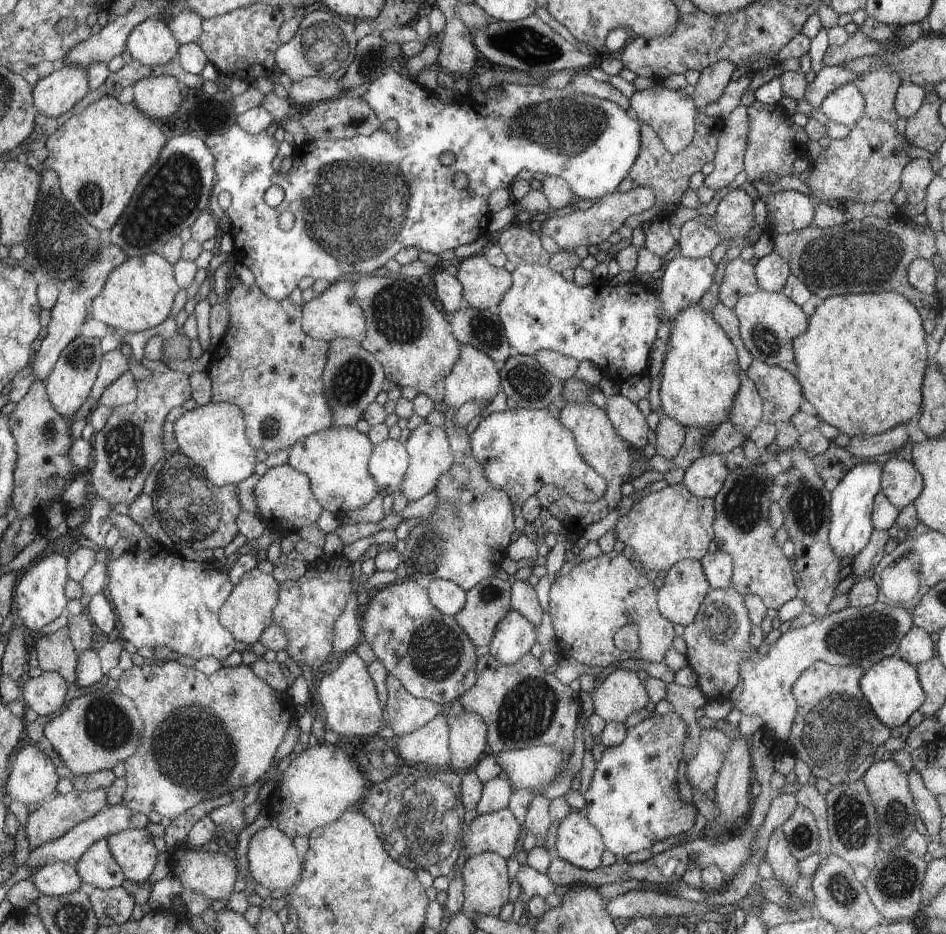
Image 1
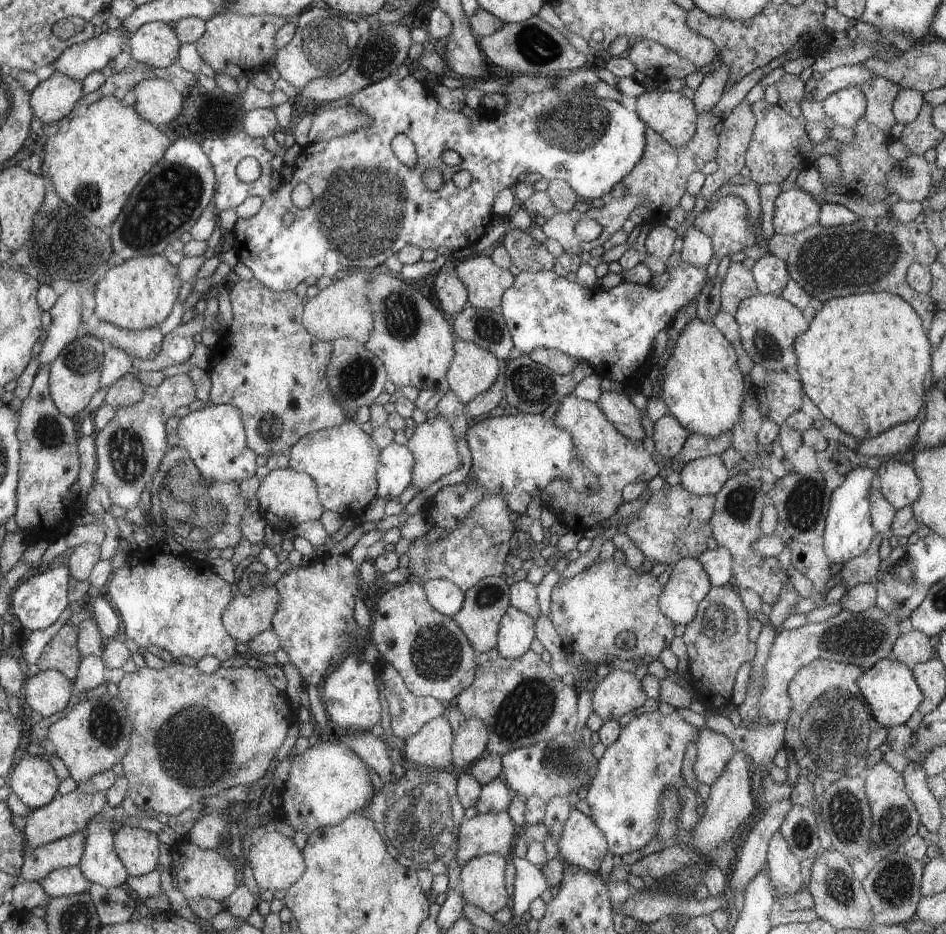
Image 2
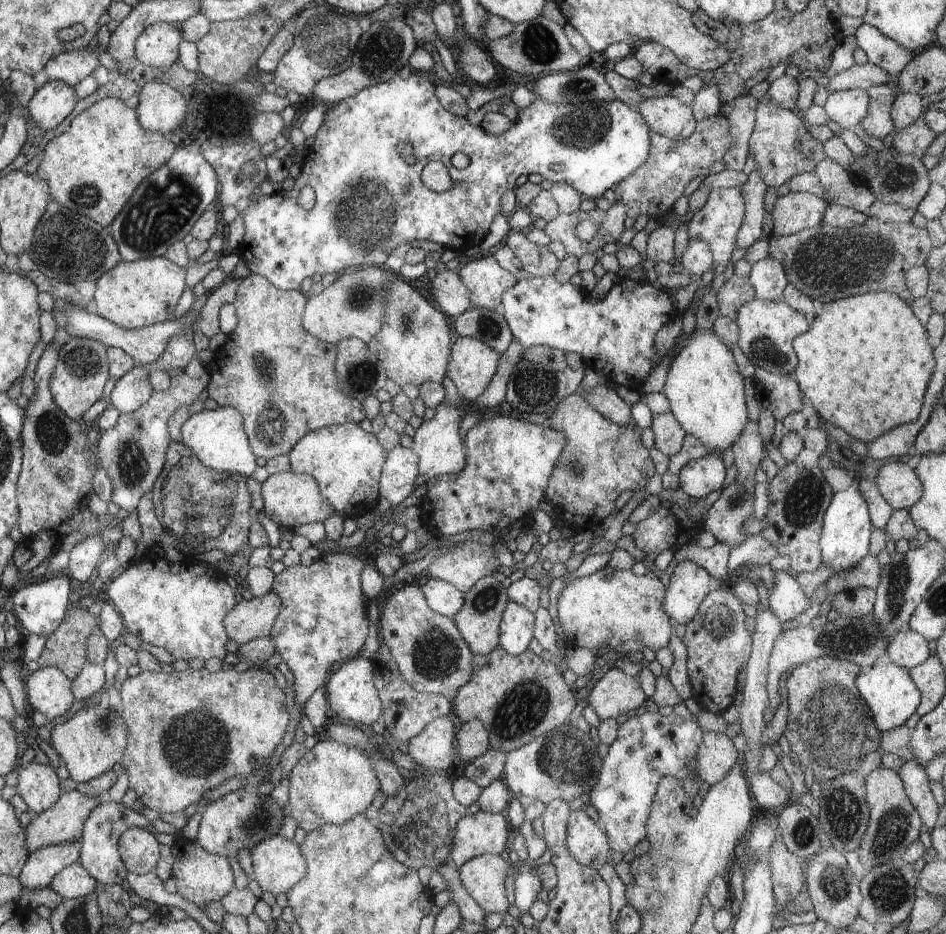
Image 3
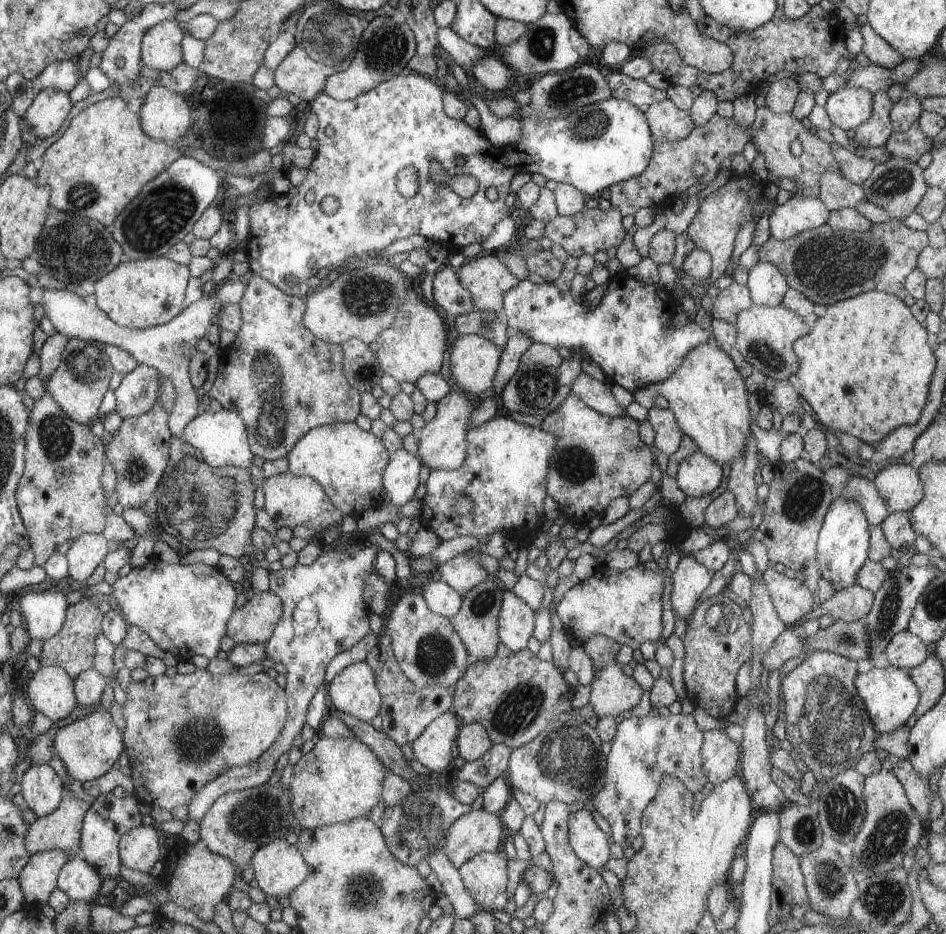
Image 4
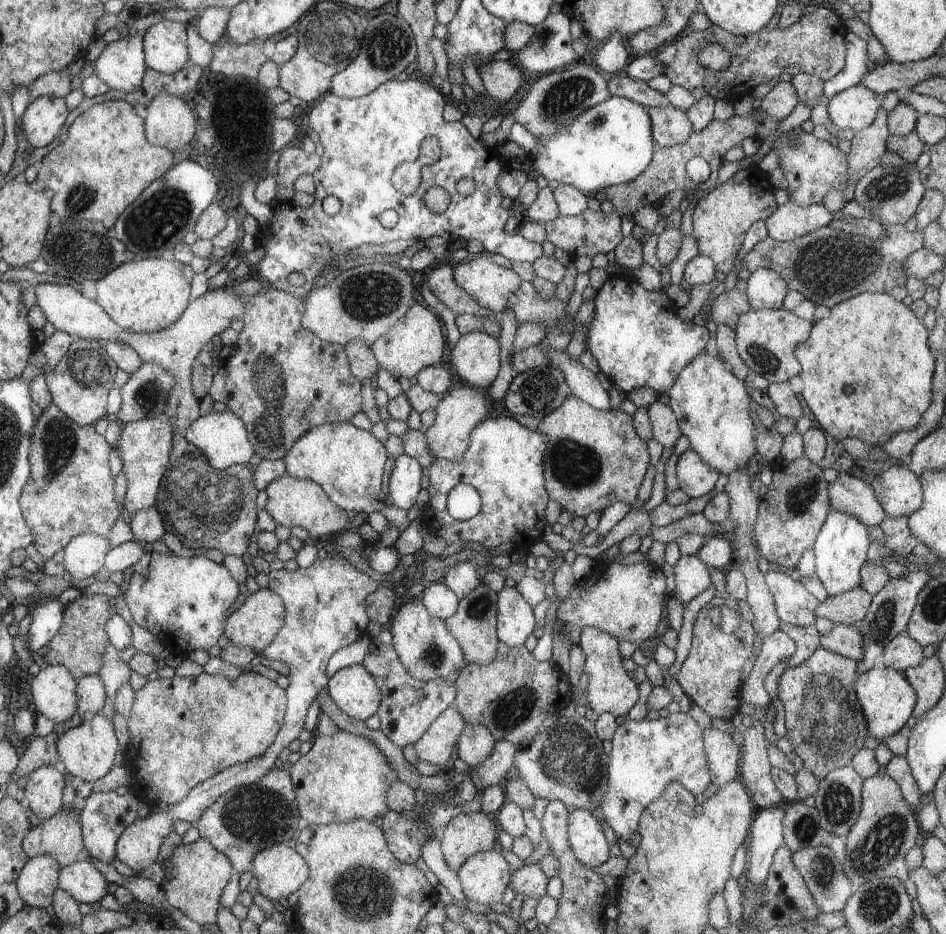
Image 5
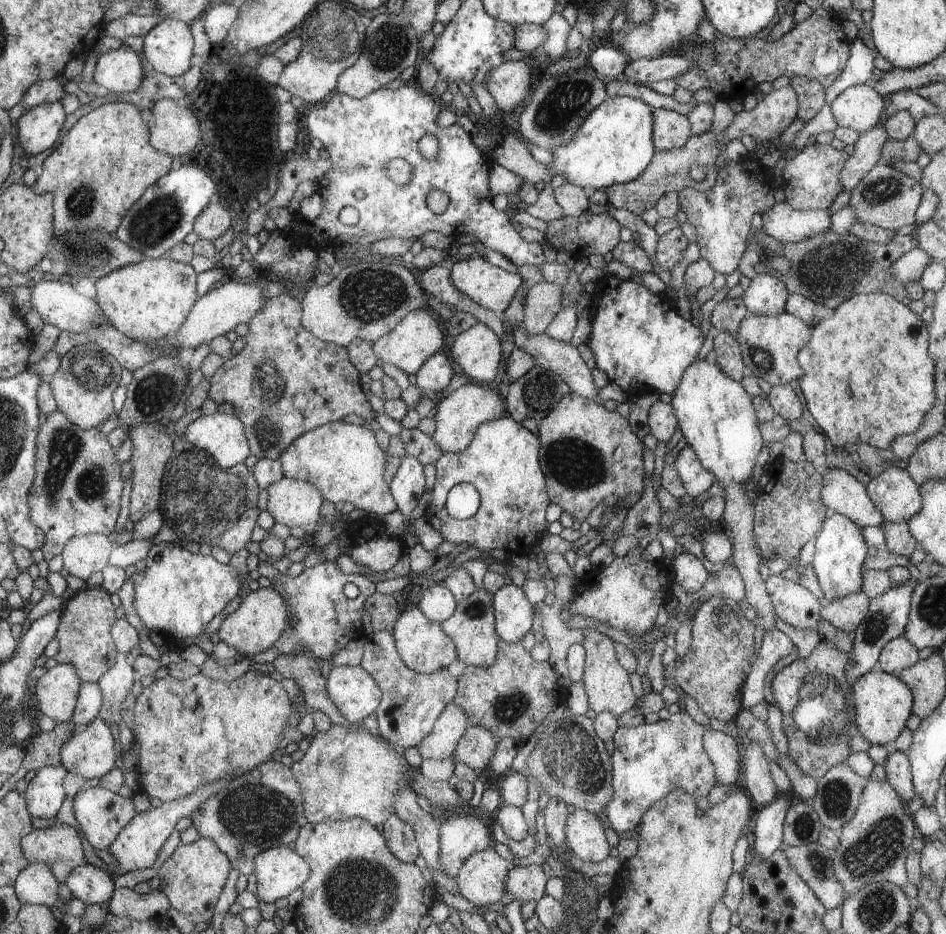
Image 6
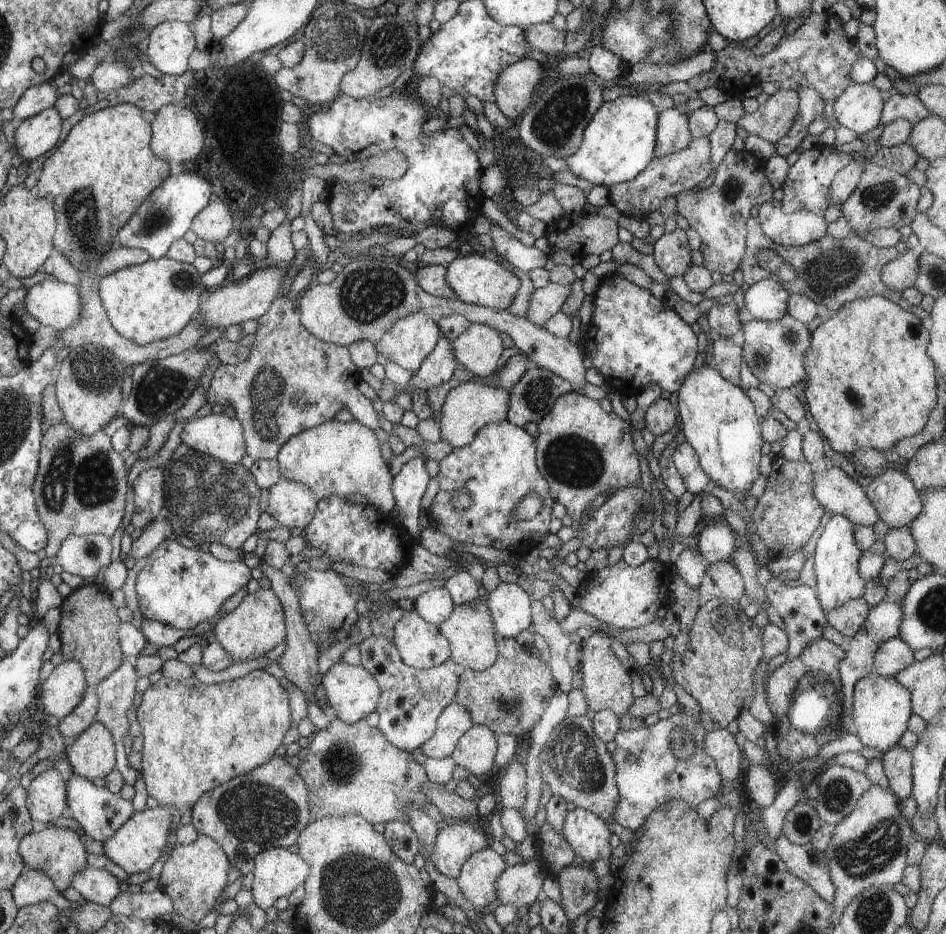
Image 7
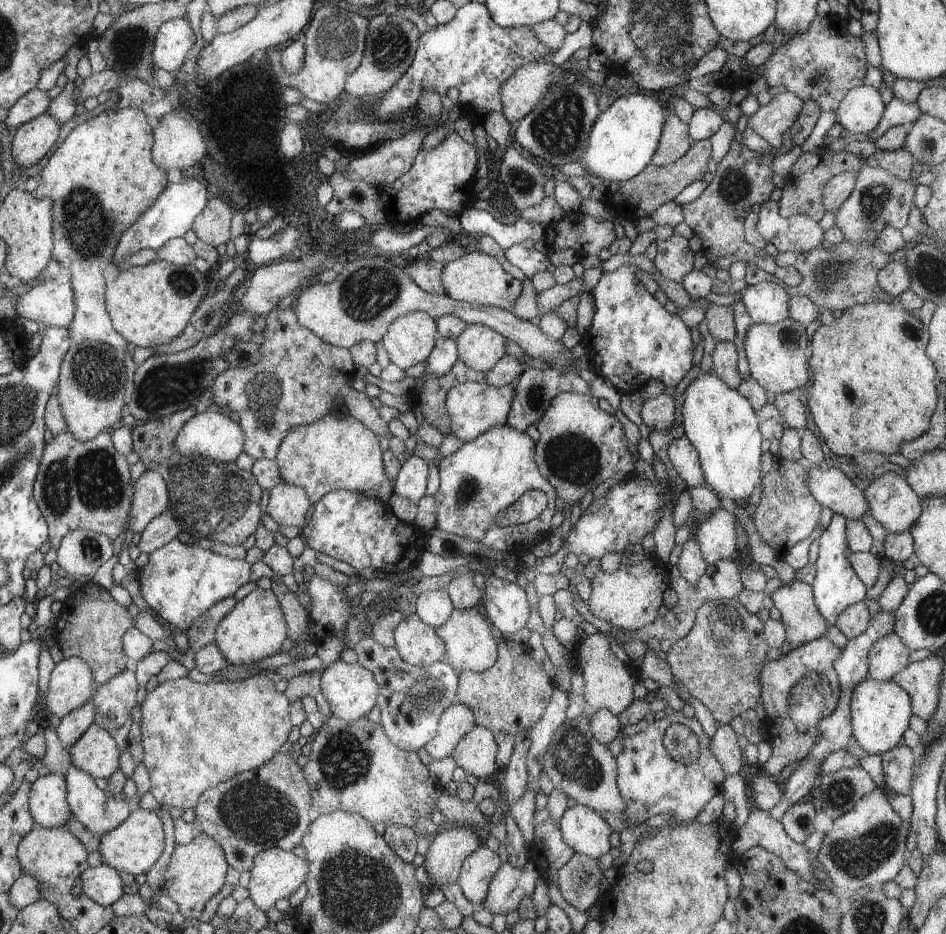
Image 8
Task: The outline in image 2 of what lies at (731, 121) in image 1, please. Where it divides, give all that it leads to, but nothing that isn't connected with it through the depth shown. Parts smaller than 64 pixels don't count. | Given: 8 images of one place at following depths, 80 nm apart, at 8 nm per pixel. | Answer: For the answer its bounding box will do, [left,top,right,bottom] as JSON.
[700,98,756,201]

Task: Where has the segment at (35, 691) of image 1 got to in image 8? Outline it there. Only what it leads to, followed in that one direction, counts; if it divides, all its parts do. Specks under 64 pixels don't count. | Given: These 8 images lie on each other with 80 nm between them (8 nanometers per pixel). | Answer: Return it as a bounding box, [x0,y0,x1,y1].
[45,659,97,719]

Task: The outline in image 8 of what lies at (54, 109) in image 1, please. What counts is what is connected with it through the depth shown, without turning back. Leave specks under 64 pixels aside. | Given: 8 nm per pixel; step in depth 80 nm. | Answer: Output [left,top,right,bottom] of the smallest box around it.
[11,112,60,168]

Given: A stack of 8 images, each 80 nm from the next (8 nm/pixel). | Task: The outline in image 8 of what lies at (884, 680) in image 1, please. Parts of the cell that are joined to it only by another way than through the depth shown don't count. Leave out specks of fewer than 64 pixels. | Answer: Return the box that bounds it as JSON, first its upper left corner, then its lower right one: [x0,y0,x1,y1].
[850,680,912,755]

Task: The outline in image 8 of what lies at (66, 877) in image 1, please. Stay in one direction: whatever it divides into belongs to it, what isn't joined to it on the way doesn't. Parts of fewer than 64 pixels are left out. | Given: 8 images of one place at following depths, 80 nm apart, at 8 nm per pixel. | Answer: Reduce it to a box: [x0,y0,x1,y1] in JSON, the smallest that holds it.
[81,864,124,906]

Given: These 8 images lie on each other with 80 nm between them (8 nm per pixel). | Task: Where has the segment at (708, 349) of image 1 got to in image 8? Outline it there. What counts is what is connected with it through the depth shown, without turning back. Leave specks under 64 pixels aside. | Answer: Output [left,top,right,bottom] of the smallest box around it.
[682,372,762,500]

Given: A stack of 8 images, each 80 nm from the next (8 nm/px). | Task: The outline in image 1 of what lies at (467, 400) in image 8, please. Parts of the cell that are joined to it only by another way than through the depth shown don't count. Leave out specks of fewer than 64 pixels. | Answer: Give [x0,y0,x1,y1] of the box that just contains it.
[402,422,454,501]

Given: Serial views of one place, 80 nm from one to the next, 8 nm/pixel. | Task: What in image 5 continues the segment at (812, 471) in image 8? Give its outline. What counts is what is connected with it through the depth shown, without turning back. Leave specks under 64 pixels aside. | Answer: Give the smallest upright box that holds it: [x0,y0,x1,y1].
[829,473,887,528]

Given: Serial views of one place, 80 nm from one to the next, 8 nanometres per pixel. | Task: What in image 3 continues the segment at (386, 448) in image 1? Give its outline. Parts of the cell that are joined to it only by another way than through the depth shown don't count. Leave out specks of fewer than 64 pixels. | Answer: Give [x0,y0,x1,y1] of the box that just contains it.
[381,445,418,507]

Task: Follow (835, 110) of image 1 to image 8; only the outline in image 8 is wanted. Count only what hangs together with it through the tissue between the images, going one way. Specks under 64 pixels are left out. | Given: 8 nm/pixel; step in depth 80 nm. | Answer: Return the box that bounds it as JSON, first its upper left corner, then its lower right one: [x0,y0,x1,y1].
[834,84,884,134]

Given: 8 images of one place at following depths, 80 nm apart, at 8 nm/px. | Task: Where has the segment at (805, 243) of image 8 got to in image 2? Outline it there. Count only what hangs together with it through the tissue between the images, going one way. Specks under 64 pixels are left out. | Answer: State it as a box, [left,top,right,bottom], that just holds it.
[774,187,821,235]

